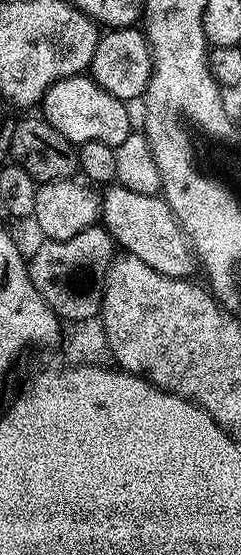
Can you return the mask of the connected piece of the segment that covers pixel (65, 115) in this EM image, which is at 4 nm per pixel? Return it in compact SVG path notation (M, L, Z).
M87 73L57 81L43 94L42 118L46 119L49 125L53 125L53 129L57 129L57 133L61 133L61 137L65 137L76 145L85 142L104 142L107 146L119 147L121 141L125 141L125 137L129 137L133 133L131 115L127 112L128 104L122 99L113 97L113 93L109 93L109 101L105 99L105 103L109 103L109 109L111 109L109 117L101 115L99 113L101 107L95 107L95 103L93 103L95 93L91 89L94 84L90 74Z

